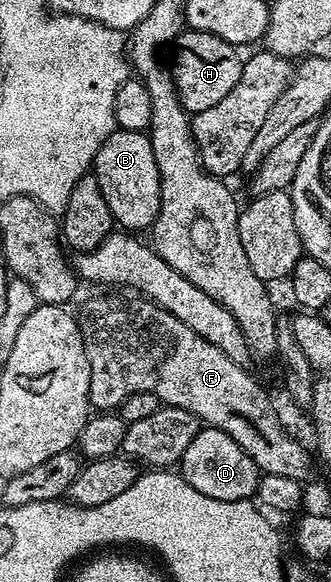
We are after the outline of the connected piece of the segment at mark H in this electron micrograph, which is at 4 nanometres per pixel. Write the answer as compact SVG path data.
M188 29L176 38L175 49L176 54L173 55L172 61L170 60L170 72L182 107L188 114L195 115L206 111L206 107L214 107L214 103L226 99L226 95L230 95L230 91L234 91L234 87L239 83L244 61L237 46L209 33Z

